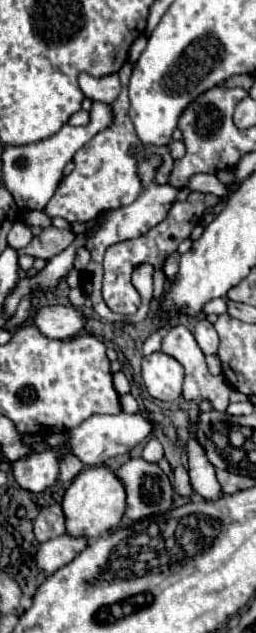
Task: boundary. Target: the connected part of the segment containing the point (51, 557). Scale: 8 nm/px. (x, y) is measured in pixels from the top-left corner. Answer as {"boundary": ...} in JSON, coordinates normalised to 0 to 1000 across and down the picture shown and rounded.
{"boundary":[[[266,842],[188,852],[148,867],[148,880],[141,880],[148,899],[164,899],[180,908],[203,908],[211,902],[273,889],[313,870],[328,870],[336,858],[344,858],[336,848],[281,848]]]}

